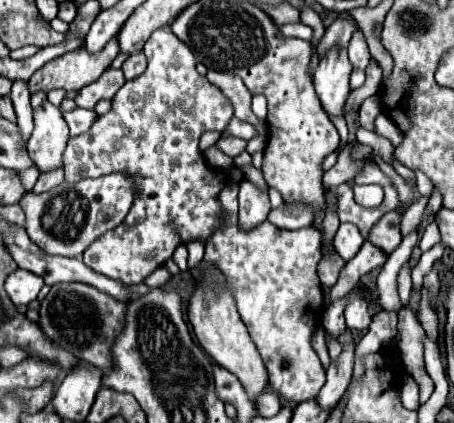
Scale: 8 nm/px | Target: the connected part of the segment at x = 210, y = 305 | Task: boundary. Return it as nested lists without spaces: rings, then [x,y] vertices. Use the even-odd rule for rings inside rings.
[[[213,273],[205,279],[205,285],[193,293],[187,313],[189,313],[189,323],[193,325],[195,337],[197,337],[199,345],[205,349],[205,353],[215,363],[219,363],[221,367],[231,371],[245,387],[245,393],[249,395],[249,399],[255,403],[255,399],[259,399],[259,395],[269,385],[269,377],[267,377],[265,365],[261,363],[261,357],[257,355],[257,349],[253,347],[253,341],[249,339],[245,323],[241,323],[233,297],[223,287],[221,275]]]

